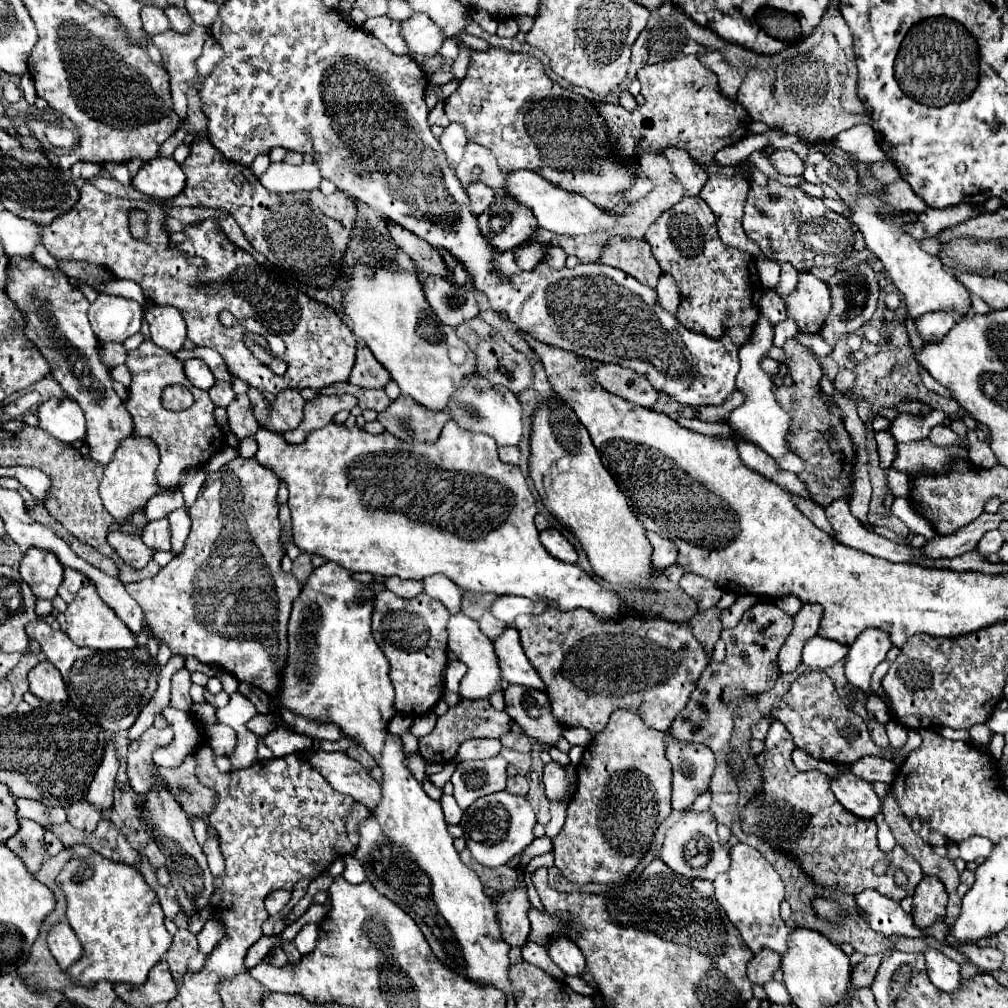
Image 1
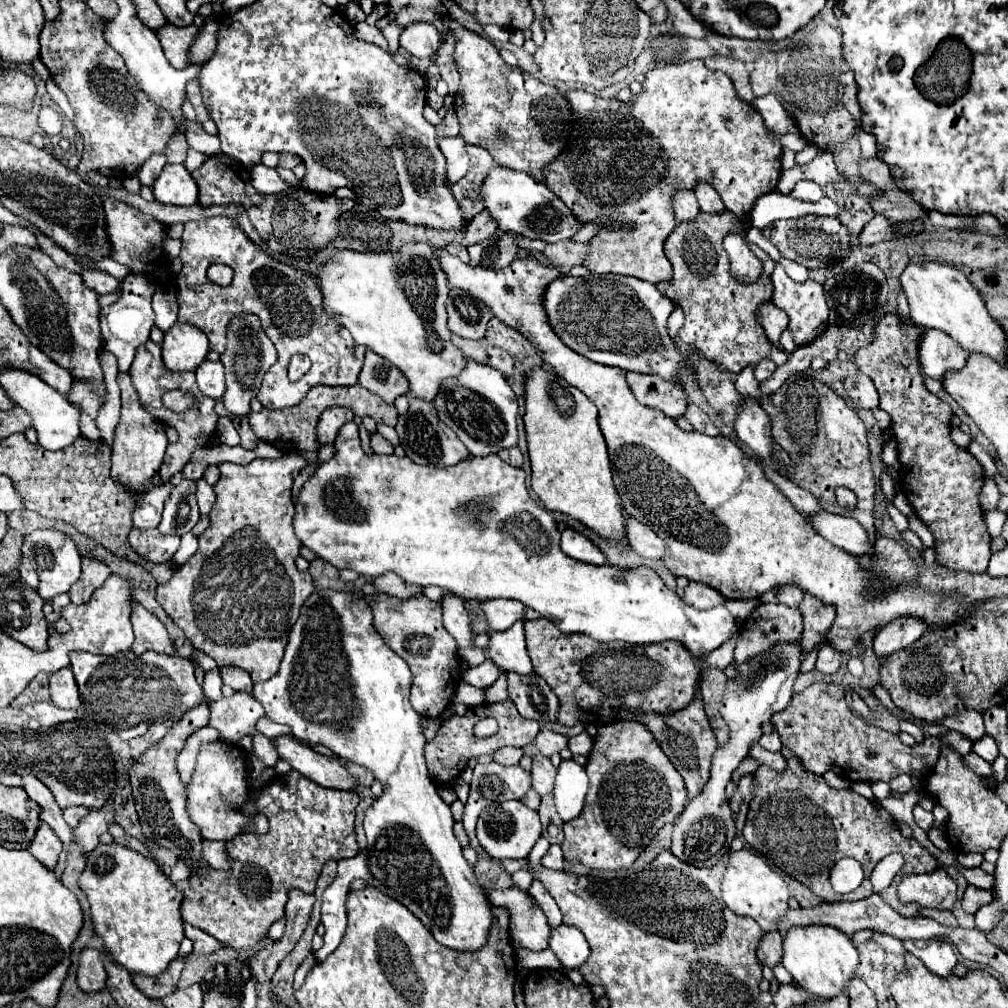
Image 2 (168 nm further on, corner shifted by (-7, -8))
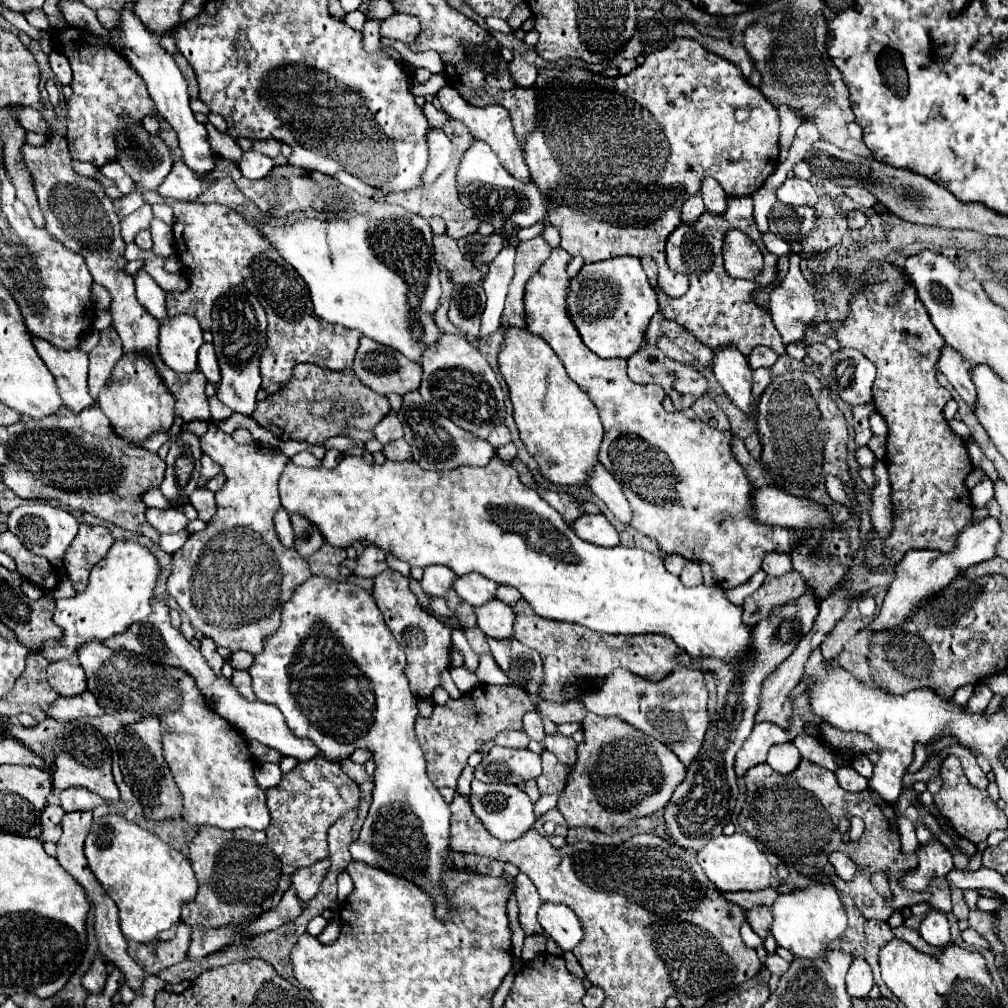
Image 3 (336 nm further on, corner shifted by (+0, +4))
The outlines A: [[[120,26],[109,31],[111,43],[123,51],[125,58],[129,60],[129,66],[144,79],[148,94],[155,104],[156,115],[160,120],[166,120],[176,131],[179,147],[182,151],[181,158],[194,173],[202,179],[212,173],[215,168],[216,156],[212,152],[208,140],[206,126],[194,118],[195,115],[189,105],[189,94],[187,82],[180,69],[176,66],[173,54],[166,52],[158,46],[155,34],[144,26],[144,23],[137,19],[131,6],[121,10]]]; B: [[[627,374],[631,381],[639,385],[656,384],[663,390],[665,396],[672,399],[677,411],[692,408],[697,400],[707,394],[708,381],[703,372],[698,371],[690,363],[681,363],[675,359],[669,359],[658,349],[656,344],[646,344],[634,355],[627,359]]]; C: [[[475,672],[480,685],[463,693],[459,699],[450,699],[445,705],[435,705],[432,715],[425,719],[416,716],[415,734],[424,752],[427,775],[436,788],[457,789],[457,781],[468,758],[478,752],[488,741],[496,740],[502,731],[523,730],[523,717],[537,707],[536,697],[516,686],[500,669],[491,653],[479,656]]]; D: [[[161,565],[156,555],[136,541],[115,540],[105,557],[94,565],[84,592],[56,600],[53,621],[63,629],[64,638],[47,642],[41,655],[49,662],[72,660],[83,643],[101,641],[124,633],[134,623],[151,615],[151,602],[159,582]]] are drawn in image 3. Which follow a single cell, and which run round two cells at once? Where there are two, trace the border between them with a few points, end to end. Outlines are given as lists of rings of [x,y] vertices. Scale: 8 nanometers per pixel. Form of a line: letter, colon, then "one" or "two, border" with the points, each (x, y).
A: one
B: one
C: two, border (513, 683), (506, 685), (481, 684)
D: one

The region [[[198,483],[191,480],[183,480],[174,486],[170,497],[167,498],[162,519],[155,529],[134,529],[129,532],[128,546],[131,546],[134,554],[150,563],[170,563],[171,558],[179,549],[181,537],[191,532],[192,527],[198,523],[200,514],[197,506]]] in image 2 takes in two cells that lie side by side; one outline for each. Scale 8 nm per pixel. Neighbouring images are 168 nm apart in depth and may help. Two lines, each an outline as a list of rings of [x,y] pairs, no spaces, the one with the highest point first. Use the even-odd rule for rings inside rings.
[[[183,480],[173,487],[156,527],[162,535],[178,535],[181,538],[198,523],[197,489],[198,483],[191,480]]]
[[[134,529],[129,532],[128,546],[134,554],[150,563],[170,563],[179,549],[178,535],[162,535],[157,529]]]

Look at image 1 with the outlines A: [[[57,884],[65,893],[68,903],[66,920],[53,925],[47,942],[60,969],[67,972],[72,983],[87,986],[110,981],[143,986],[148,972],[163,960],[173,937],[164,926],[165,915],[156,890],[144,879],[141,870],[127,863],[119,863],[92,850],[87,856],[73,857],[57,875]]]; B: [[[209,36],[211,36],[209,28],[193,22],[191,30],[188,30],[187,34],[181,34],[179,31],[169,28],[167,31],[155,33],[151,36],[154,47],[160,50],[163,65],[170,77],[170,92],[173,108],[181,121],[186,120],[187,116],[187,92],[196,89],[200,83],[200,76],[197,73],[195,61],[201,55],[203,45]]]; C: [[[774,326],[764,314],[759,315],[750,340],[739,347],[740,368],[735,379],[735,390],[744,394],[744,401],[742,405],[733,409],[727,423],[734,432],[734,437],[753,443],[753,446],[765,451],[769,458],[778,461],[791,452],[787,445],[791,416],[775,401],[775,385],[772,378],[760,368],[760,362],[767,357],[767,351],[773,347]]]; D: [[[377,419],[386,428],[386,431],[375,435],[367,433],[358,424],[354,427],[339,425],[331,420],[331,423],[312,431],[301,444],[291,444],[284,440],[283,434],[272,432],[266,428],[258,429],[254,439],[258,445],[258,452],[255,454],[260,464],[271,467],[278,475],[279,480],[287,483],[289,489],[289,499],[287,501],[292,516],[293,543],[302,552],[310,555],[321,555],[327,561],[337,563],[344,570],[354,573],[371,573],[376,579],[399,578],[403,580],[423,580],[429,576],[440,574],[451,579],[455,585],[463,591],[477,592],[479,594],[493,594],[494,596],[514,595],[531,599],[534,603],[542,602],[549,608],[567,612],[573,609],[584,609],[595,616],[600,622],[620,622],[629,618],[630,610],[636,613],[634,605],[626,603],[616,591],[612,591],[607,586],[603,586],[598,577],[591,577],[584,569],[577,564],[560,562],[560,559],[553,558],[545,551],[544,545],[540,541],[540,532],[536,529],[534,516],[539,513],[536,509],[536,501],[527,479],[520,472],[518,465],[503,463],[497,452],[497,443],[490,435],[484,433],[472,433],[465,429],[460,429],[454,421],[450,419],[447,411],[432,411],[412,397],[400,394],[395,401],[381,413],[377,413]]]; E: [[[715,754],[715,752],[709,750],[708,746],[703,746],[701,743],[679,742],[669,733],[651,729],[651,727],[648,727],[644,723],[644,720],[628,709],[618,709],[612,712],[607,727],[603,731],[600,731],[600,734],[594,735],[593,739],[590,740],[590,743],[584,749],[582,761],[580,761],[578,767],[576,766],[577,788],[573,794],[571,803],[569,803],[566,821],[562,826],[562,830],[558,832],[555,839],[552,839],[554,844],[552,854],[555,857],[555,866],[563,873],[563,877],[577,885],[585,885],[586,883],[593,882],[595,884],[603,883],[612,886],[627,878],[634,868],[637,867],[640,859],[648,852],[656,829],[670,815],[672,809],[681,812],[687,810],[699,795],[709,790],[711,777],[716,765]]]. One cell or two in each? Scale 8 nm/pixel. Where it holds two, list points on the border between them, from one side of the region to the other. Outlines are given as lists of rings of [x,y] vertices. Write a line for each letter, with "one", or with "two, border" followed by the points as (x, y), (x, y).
A: two, border (66, 919), (83, 949), (83, 953), (67, 969), (67, 972)
B: one
C: one
D: two, border (447, 420), (439, 436), (431, 443), (404, 440), (386, 431)
E: two, border (666, 733), (664, 745), (665, 756), (671, 766), (672, 787), (670, 804), (672, 808)

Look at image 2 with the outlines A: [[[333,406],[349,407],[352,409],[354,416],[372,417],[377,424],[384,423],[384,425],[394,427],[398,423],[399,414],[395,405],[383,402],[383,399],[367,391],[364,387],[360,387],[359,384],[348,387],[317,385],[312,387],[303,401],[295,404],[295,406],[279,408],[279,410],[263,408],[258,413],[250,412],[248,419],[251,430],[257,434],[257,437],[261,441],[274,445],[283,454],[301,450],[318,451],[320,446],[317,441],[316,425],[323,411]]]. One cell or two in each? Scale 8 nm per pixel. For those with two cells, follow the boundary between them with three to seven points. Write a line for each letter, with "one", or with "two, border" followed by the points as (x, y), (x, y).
A: one

